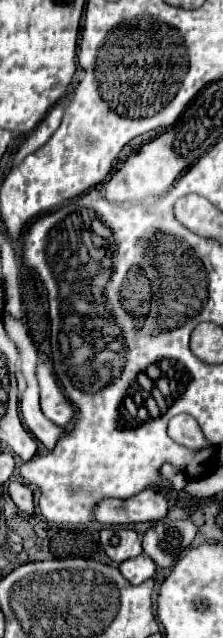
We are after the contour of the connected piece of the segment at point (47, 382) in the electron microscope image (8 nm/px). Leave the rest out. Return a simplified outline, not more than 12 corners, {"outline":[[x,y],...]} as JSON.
{"outline":[[40,363],[36,374],[40,406],[57,426],[67,426],[75,410],[52,369]]}

